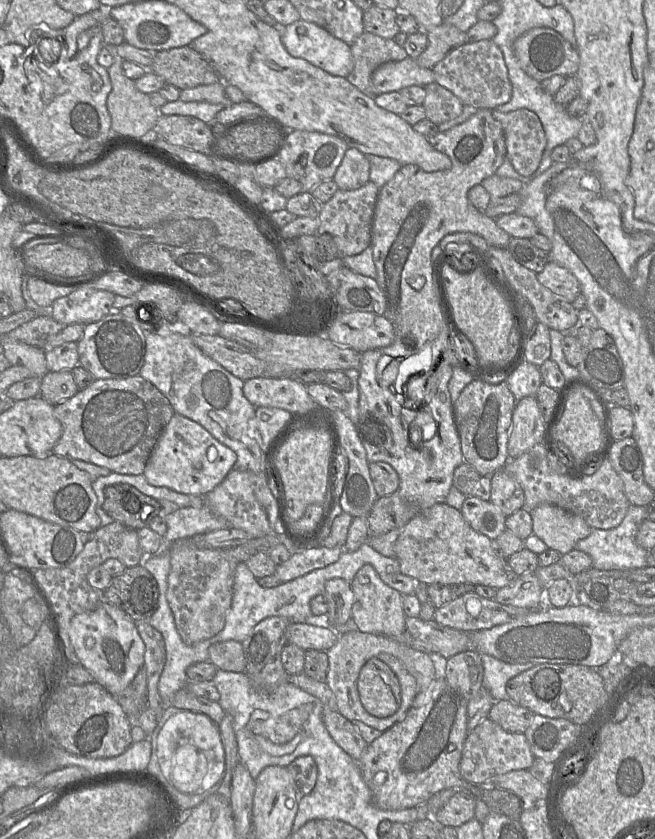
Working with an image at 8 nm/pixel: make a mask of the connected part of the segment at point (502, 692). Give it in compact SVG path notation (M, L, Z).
M488 654L480 655L484 668L482 687L490 691L495 701L508 700L507 682L536 665L531 662L509 664Z

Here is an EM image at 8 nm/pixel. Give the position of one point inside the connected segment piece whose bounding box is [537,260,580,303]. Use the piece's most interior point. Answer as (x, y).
(559, 280)

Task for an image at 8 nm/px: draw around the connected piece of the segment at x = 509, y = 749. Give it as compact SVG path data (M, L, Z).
M489 717L469 732L463 746L460 761L461 777L473 784L490 784L496 776L513 770L529 769L535 757L524 733L505 731Z

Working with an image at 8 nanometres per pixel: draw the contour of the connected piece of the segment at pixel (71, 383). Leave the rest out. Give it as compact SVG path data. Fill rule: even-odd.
M70 370L48 371L40 380L40 396L54 406L70 399L80 390Z

